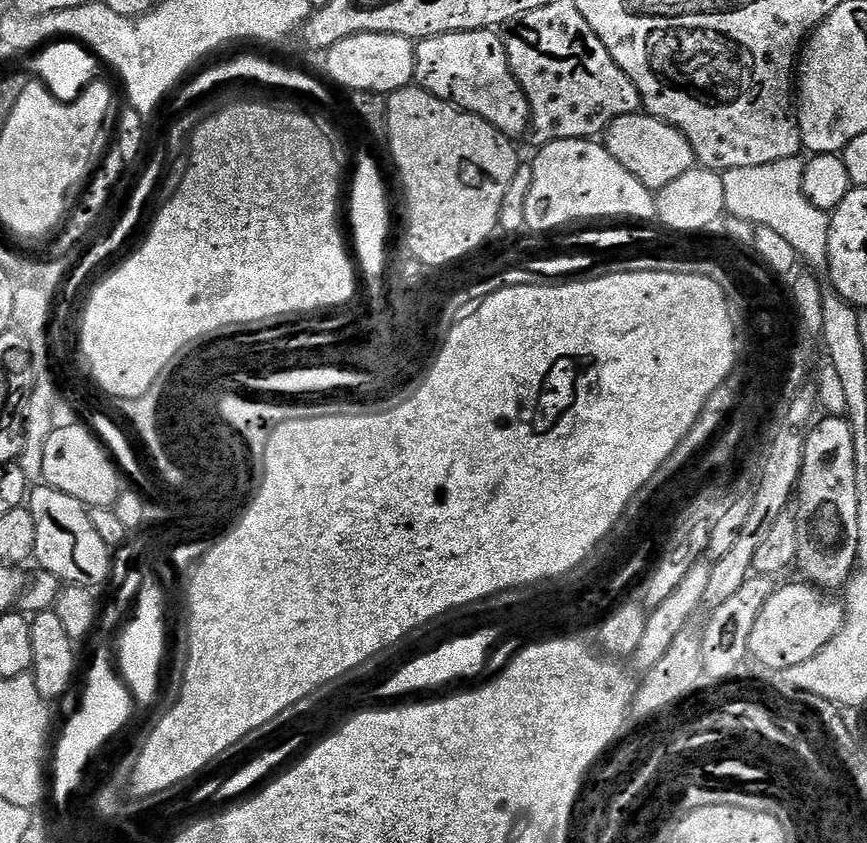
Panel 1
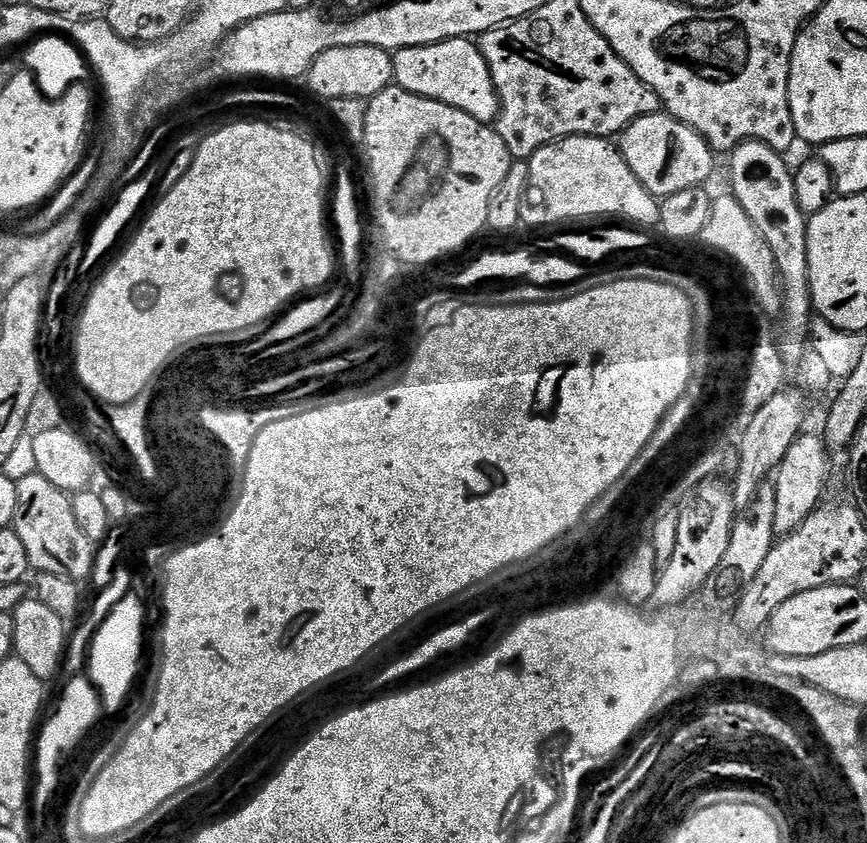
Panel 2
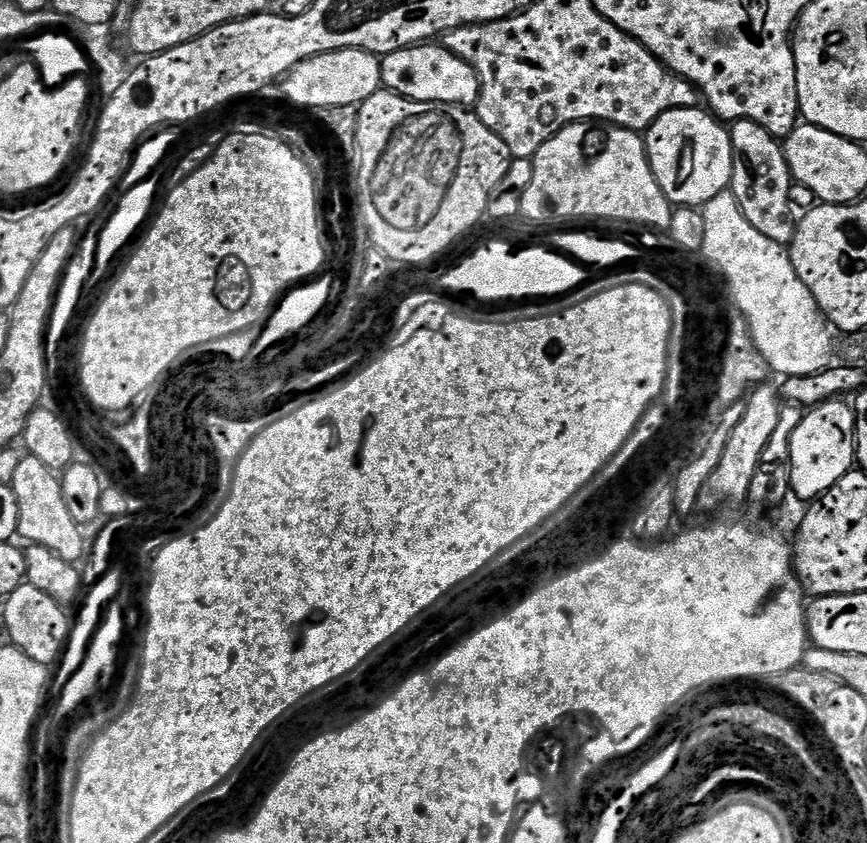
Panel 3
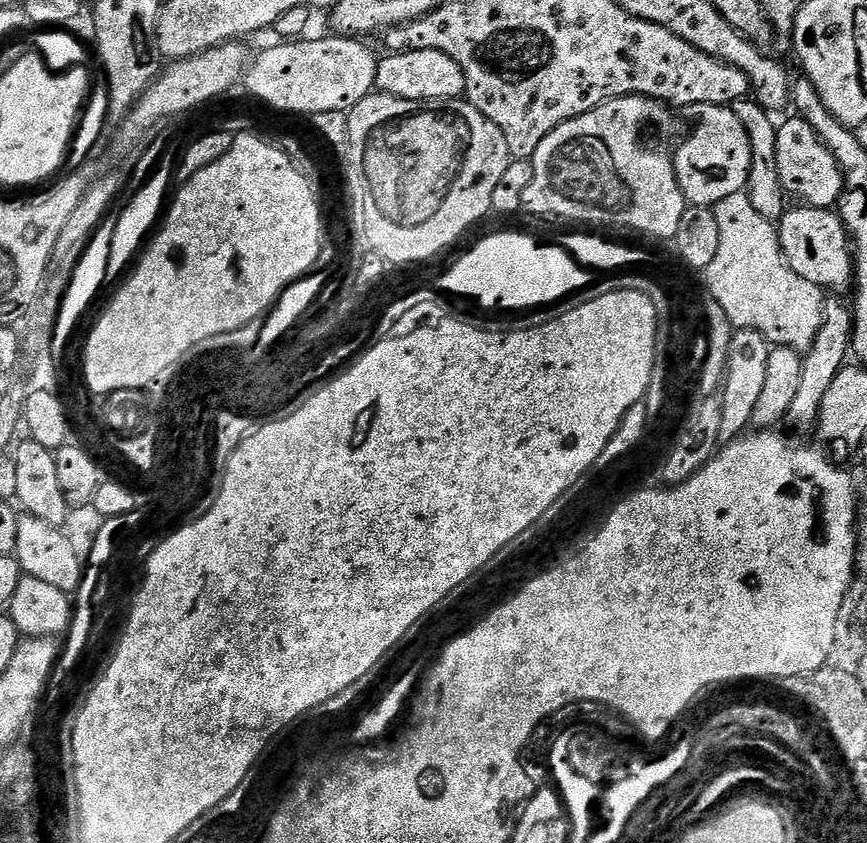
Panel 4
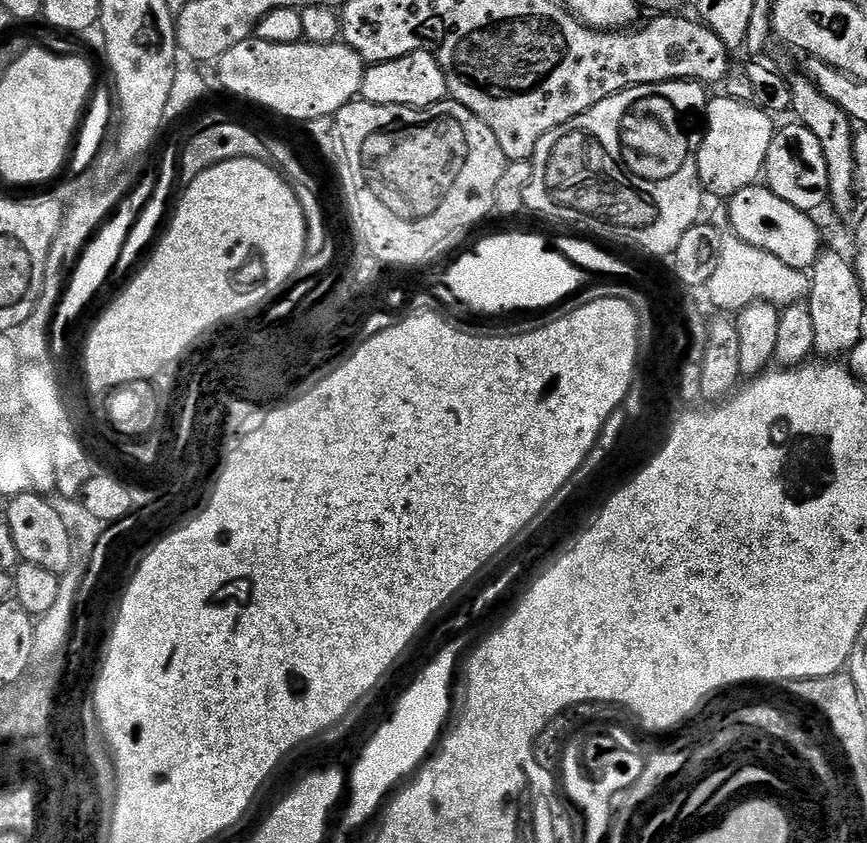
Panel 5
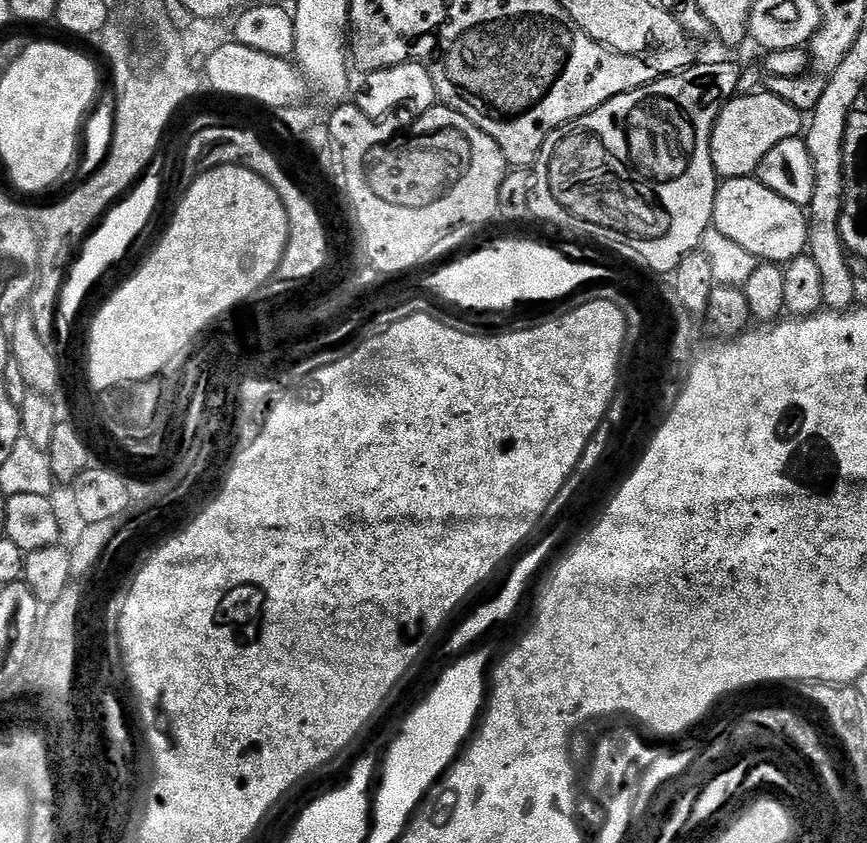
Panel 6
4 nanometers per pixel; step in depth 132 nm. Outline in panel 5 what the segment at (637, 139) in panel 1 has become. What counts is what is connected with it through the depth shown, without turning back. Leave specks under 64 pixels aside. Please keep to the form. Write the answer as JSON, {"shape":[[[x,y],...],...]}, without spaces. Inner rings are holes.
{"shape":[[[723,94],[713,95],[709,99],[704,140],[698,150],[698,174],[700,183],[711,195],[713,192],[716,196],[730,198],[738,190],[749,188],[761,179],[766,162],[766,150],[770,150],[770,142],[776,137],[778,131],[778,124],[772,120],[775,119],[755,103],[743,104]]]}

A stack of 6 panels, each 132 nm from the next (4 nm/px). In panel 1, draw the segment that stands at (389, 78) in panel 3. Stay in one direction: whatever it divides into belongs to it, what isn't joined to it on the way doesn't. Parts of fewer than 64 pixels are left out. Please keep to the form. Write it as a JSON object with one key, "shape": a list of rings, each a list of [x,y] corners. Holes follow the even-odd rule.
{"shape":[[[495,31],[438,34],[419,41],[415,50],[414,80],[419,87],[463,111],[474,113],[494,125],[503,136],[517,138],[529,131],[528,99],[509,70],[504,44]]]}

